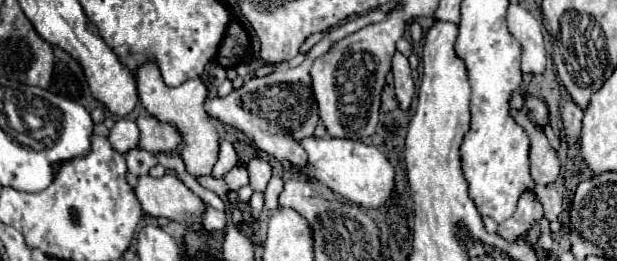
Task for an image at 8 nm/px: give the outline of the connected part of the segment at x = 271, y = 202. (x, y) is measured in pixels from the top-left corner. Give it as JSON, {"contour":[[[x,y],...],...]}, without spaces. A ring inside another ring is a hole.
{"contour":[[[273,175],[271,181],[269,181],[269,185],[267,185],[267,189],[265,189],[265,207],[269,211],[273,211],[273,209],[279,207],[277,199],[279,199],[281,191],[283,191],[283,179],[279,175]]]}

